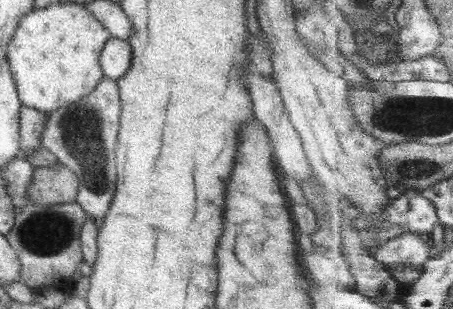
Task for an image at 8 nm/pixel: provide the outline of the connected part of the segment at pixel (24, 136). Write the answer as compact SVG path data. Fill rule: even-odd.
M21 106L19 109L19 157L25 159L25 155L28 152L33 152L36 148L40 148L39 135L44 129L47 115L48 113Z

